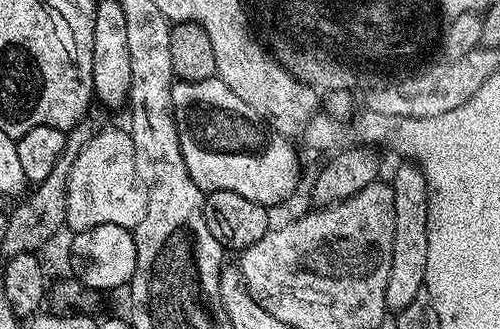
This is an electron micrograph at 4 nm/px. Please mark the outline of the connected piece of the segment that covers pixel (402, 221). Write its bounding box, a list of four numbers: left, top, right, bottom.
[386,164,427,312]

